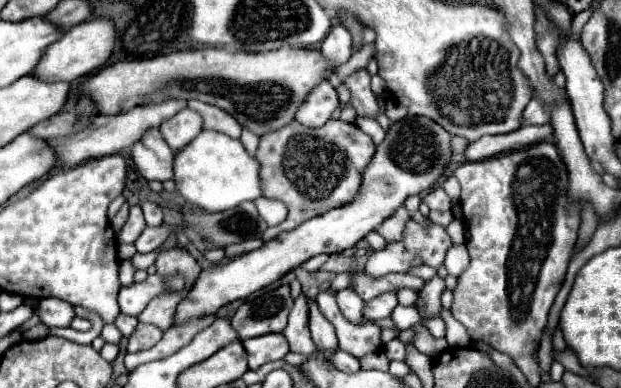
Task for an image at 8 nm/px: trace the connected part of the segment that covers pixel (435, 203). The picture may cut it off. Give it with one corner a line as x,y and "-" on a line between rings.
436,186
434,190
430,190
426,196
424,196
424,202
428,204
430,210
440,210
440,212
446,212
452,208
452,200
446,196
446,192

